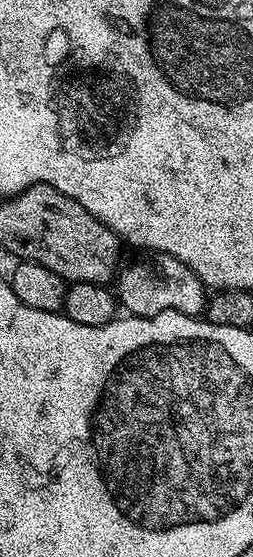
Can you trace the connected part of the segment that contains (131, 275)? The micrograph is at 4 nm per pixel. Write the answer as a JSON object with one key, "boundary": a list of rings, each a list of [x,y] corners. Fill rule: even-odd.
{"boundary":[[[154,254],[149,259],[122,266],[115,279],[115,295],[120,306],[125,307],[130,316],[148,317],[164,311],[174,311],[180,315],[200,316],[207,302],[207,288],[200,277],[183,261],[170,255]]]}

